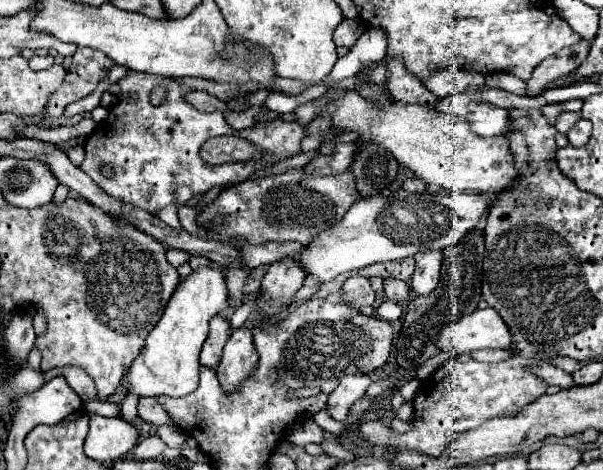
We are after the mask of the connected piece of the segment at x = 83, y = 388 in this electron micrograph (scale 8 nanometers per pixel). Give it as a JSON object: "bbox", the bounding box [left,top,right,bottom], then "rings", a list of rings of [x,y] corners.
{"bbox":[44,366,97,399],"rings":[[[67,366],[56,368],[44,374],[46,381],[51,380],[56,376],[64,376],[71,388],[80,396],[97,399],[96,392],[91,392],[91,389],[96,389],[93,379],[81,368],[76,366]]]}

